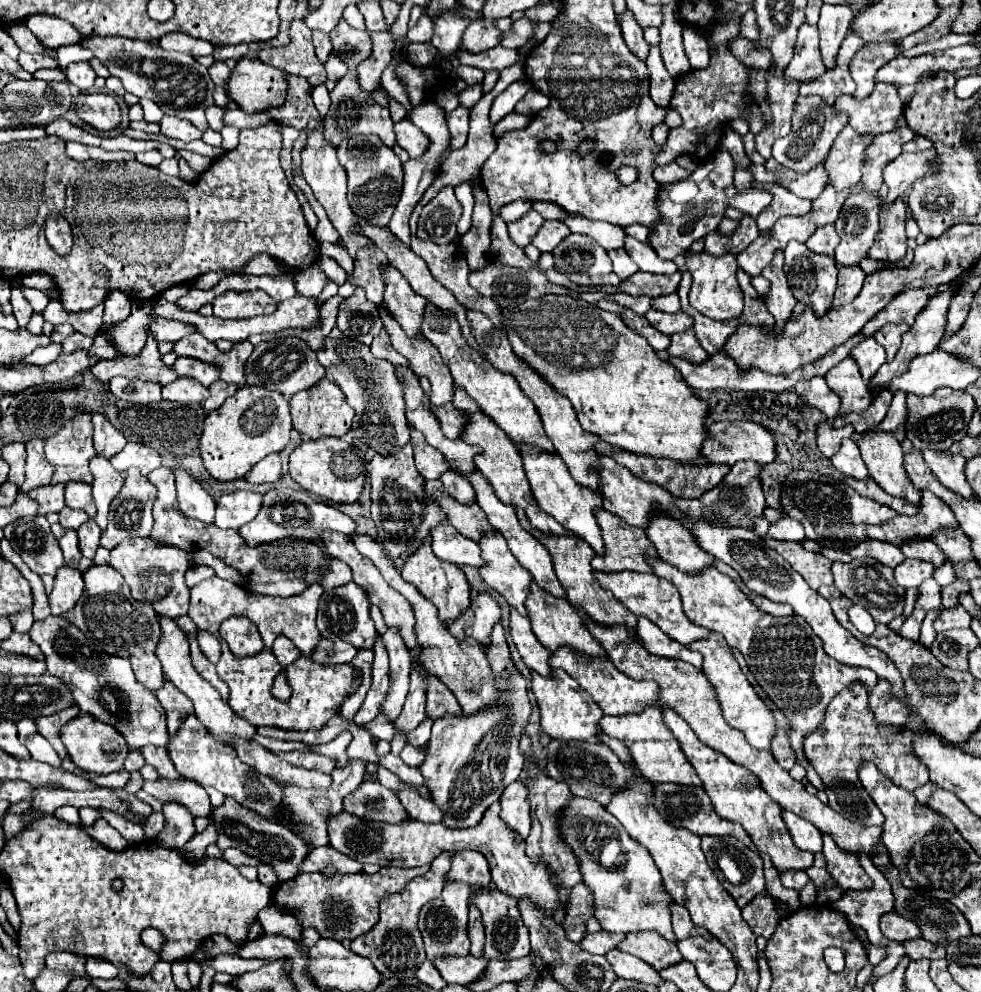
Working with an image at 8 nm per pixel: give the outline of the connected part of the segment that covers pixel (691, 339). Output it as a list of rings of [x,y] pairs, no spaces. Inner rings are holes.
[[[692,330],[672,334],[670,338],[672,338],[672,342],[666,350],[670,356],[680,356],[680,358],[684,358],[688,362],[696,362],[696,364],[700,364],[708,358],[708,352],[704,352],[704,348],[700,348],[700,342],[696,340]]]

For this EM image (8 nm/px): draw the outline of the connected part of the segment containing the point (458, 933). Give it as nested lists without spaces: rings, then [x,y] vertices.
[[[448,880],[442,896],[438,896],[436,900],[430,900],[422,910],[420,910],[420,934],[424,938],[426,944],[426,954],[428,958],[436,958],[436,956],[444,956],[444,954],[454,954],[454,956],[462,956],[468,954],[468,936],[466,936],[466,924],[468,924],[468,898],[470,898],[470,886],[468,884],[460,884],[456,880]]]

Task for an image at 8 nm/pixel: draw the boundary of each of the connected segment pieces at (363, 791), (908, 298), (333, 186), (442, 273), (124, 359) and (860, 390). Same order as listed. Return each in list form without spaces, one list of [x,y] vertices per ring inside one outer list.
[[[364,782],[350,792],[350,796],[344,798],[344,810],[364,820],[390,824],[398,824],[408,818],[398,796],[378,782]]]
[[[946,284],[942,288],[924,288],[922,290],[904,290],[900,292],[900,296],[896,296],[896,300],[892,300],[892,304],[888,304],[888,308],[884,308],[884,312],[880,312],[880,316],[874,316],[862,330],[860,334],[864,336],[874,336],[884,324],[888,322],[904,322],[908,326],[914,324],[914,318],[916,314],[922,310],[922,306],[927,304],[928,300],[934,295],[934,292],[938,290],[946,290],[946,288],[958,288],[954,284]]]
[[[322,126],[318,130],[314,130],[314,132],[308,132],[308,144],[306,144],[304,152],[302,152],[302,174],[304,174],[304,180],[308,182],[308,186],[312,188],[316,200],[324,206],[330,222],[338,230],[340,240],[346,246],[348,254],[352,258],[356,258],[356,252],[362,250],[362,248],[368,248],[372,244],[372,240],[368,240],[366,236],[360,236],[360,232],[356,232],[356,226],[360,222],[358,222],[356,214],[350,210],[348,200],[346,200],[346,172],[338,162],[336,150],[330,146],[330,142],[324,140]]]
[[[412,236],[412,244],[410,244],[410,248],[412,248],[412,250],[414,250],[414,252],[416,252],[416,254],[428,264],[432,276],[434,276],[444,288],[448,288],[448,290],[456,296],[456,300],[458,300],[466,310],[478,310],[478,312],[484,312],[484,314],[486,314],[496,326],[500,326],[500,310],[498,310],[496,302],[490,300],[490,298],[480,296],[480,294],[468,284],[466,276],[468,276],[470,270],[468,270],[468,264],[466,264],[464,252],[460,250],[458,244],[450,242],[450,244],[438,246],[438,244],[432,244],[432,242],[422,242],[422,240],[418,240],[416,236]]]
[[[148,338],[140,356],[116,356],[112,360],[100,360],[90,368],[90,372],[100,382],[110,382],[114,376],[126,376],[168,384],[178,378],[176,370],[162,362],[152,338]]]
[[[852,358],[842,360],[824,378],[828,386],[842,400],[842,406],[840,406],[842,416],[848,412],[864,412],[872,404],[874,394],[868,390],[868,384],[862,380],[860,370]]]

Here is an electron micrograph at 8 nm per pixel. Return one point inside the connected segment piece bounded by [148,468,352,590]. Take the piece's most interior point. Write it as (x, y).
(287, 559)

